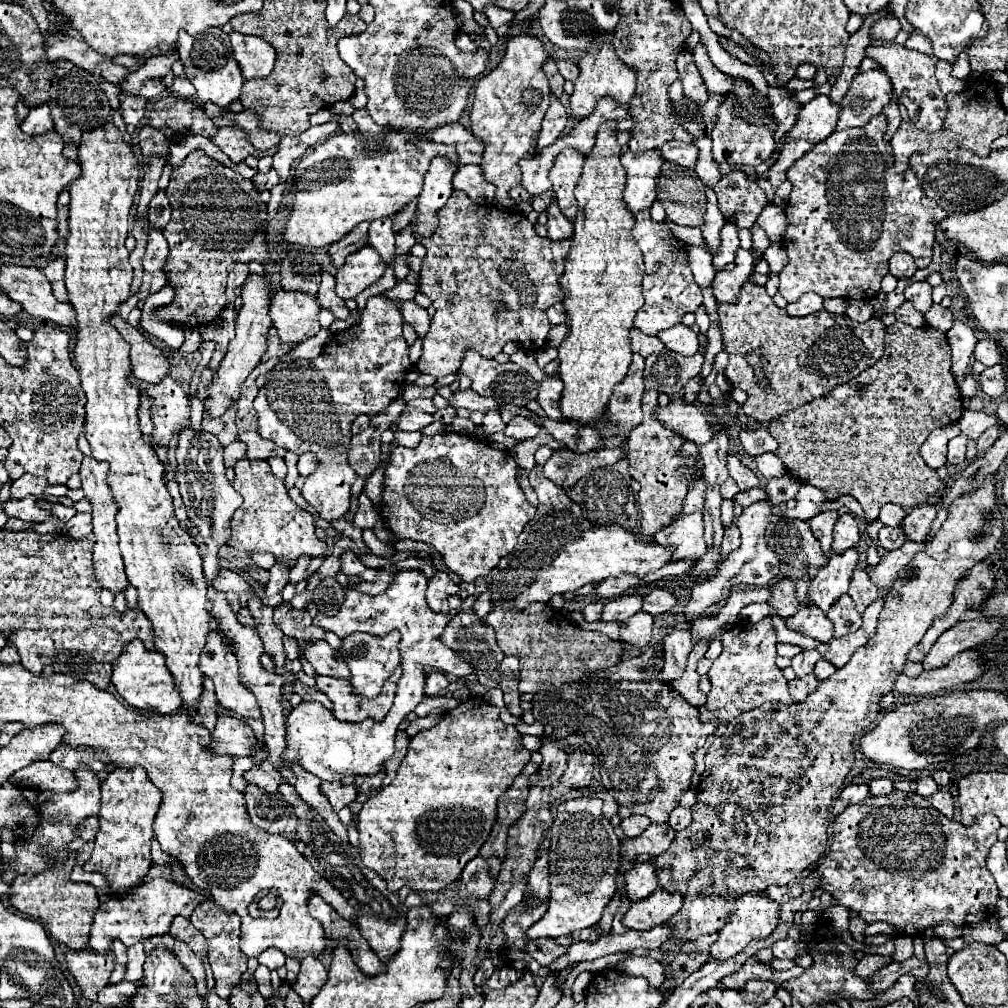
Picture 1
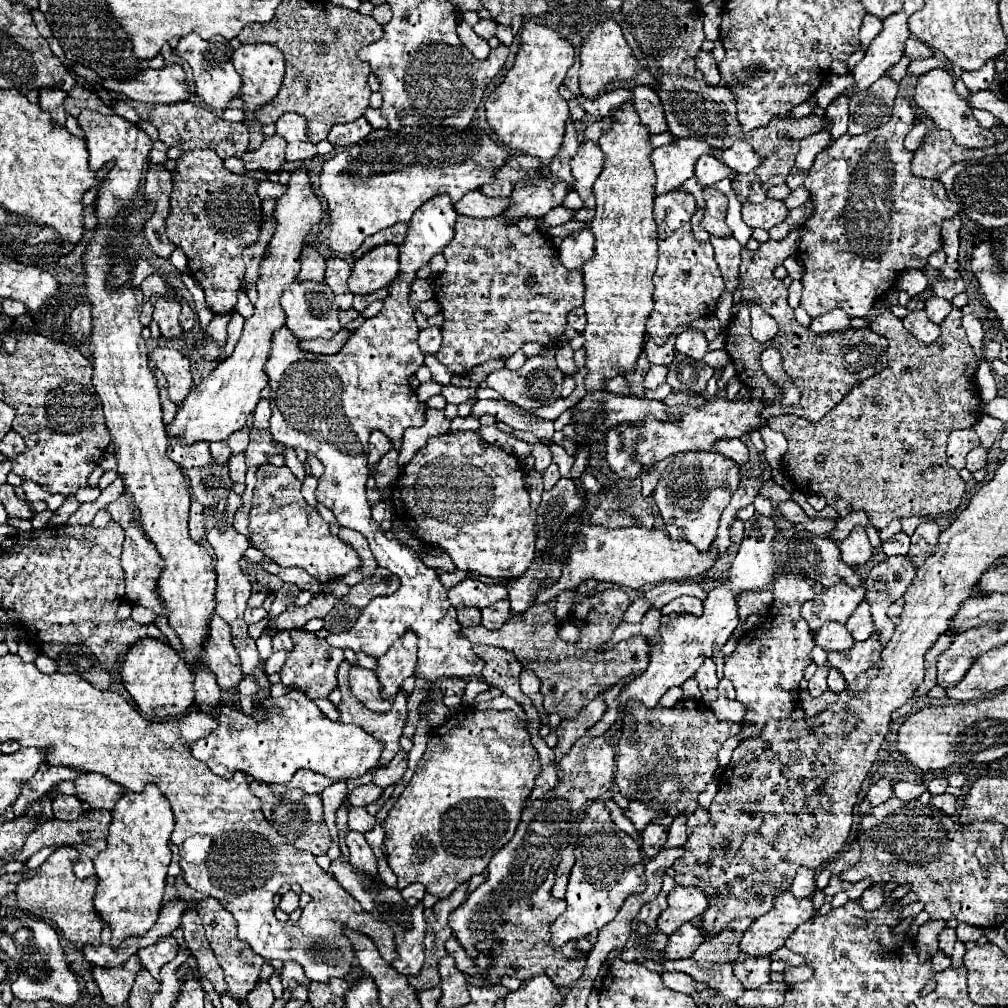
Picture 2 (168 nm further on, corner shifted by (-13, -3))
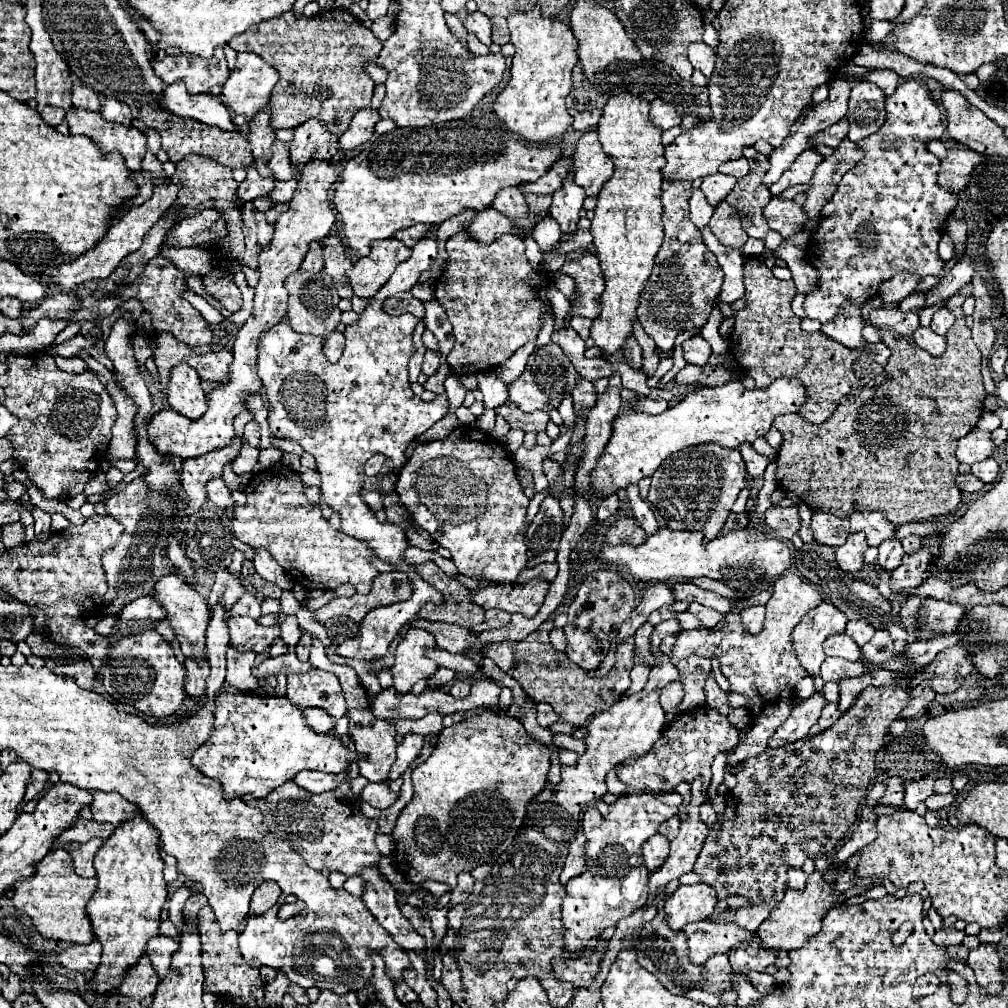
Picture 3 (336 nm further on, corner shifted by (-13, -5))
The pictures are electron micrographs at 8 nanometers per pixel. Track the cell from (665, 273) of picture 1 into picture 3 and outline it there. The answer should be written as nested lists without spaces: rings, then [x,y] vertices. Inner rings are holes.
[[[664,181],[662,185],[664,243],[654,259],[652,275],[640,295],[638,305],[638,321],[660,347],[660,351],[672,351],[676,335],[692,327],[702,327],[706,323],[724,279],[716,255],[708,251],[700,231],[688,217],[690,195],[692,195],[690,181],[682,183]]]

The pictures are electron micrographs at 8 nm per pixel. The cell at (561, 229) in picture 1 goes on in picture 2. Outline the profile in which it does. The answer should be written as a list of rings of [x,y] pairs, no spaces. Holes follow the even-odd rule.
[[[590,229],[572,233],[558,247],[558,257],[568,271],[582,271],[582,265],[594,255],[594,237]]]

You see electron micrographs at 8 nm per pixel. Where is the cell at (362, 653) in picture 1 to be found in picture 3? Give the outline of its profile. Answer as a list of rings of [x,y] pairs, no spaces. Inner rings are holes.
[[[410,627],[404,639],[400,639],[394,655],[396,659],[390,669],[398,695],[408,693],[418,679],[428,679],[438,669],[430,659],[424,657],[424,651],[434,645],[436,641],[432,633],[416,627]]]

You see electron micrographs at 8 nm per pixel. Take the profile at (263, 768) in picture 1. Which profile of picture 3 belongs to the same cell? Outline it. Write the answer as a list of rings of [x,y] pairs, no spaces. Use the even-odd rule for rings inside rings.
[[[300,771],[294,777],[294,783],[306,789],[308,793],[326,793],[326,791],[334,791],[344,779],[346,779],[346,773],[328,775],[320,771]]]

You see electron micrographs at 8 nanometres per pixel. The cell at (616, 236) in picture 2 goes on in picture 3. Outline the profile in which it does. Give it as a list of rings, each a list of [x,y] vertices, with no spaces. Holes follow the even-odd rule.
[[[620,93],[612,95],[602,111],[600,123],[598,123],[598,135],[600,143],[606,151],[606,155],[614,161],[614,175],[604,183],[600,195],[598,195],[598,205],[594,209],[594,219],[592,219],[592,235],[594,235],[594,245],[596,245],[596,255],[600,259],[600,267],[604,273],[606,289],[598,299],[600,305],[600,315],[594,319],[590,337],[594,339],[596,347],[602,351],[602,359],[608,359],[616,351],[620,351],[634,331],[634,321],[636,321],[636,307],[638,307],[638,297],[646,287],[646,281],[650,277],[650,271],[654,267],[654,257],[656,251],[660,249],[662,243],[662,203],[660,203],[660,187],[662,187],[662,177],[660,169],[664,167],[664,145],[660,143],[662,131],[652,125],[650,117],[650,103],[632,95],[632,93]]]

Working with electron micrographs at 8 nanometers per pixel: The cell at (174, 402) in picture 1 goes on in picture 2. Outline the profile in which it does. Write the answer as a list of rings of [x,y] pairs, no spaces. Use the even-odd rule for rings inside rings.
[[[170,437],[170,447],[168,447],[168,457],[180,465],[182,469],[192,469],[192,467],[208,467],[212,463],[210,447],[208,443],[196,443],[196,445],[182,445],[178,439]]]

